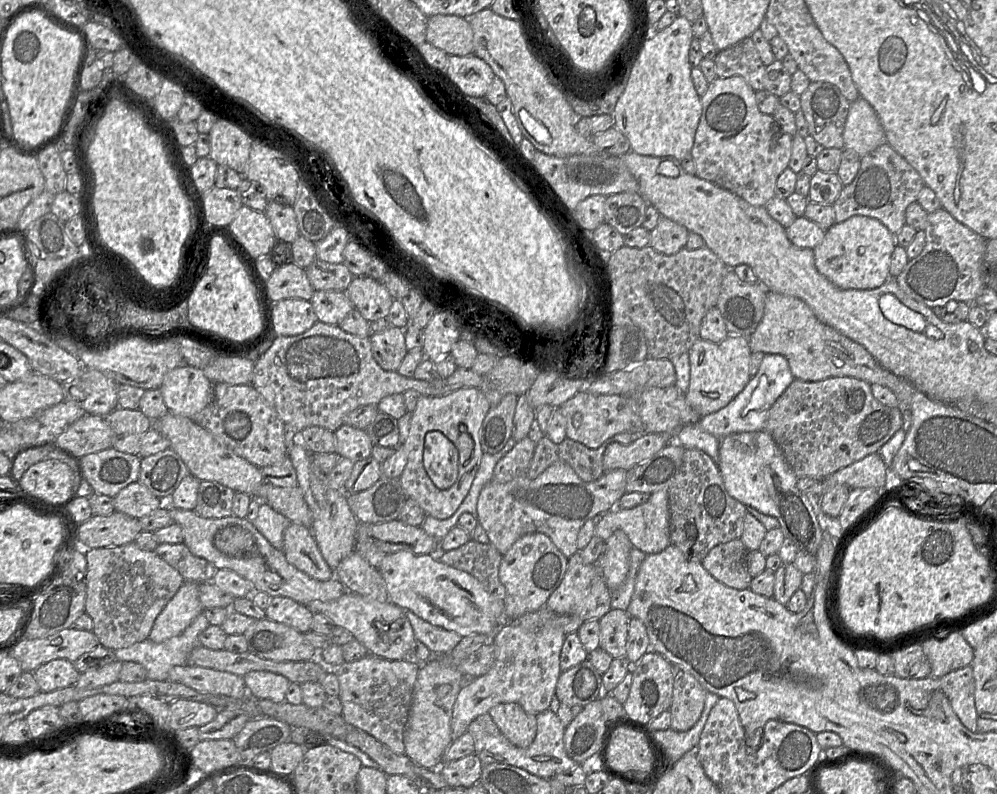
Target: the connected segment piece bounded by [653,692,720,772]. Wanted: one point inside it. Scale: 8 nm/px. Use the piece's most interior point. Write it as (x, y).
(673, 744)

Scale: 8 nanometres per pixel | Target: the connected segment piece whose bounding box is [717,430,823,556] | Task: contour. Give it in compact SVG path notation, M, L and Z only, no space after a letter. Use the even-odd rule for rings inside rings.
M765 430L739 432L723 437L719 440L717 465L730 496L745 506L750 506L765 515L776 518L785 538L791 539L798 551L816 556L822 542L823 530L817 519L815 500L797 488L798 477L791 470L780 447L768 432Z

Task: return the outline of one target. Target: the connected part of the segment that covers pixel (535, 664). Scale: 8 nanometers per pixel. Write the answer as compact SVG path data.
M559 616L552 617L538 631L528 631L520 627L516 622L509 622L497 628L493 635L493 645L495 647L493 666L486 674L474 679L467 679L454 703L451 716L453 739L467 732L468 726L475 718L488 713L492 707L500 703L516 703L532 715L537 715L549 708L561 674L560 653L566 638L564 630L559 625Z

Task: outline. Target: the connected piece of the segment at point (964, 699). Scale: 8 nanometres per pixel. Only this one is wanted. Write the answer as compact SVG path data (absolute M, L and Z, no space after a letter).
M970 665L940 678L941 688L961 723L971 732L978 732L975 708L975 682Z

